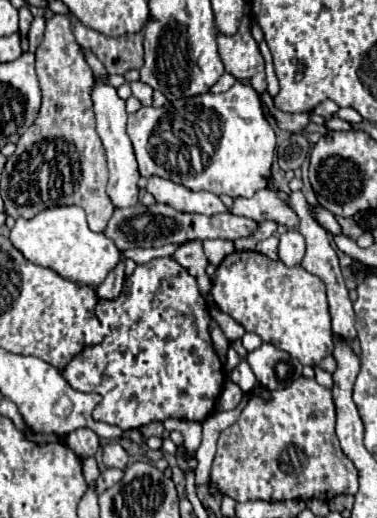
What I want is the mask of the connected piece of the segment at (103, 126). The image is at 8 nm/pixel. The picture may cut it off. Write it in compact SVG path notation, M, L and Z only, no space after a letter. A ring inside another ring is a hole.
M95 81L93 87L93 109L97 119L97 133L105 145L107 161L109 161L109 183L107 183L107 195L115 207L135 207L139 203L139 171L137 171L137 159L133 159L133 145L129 143L129 135L125 131L127 125L127 111L125 101L119 99L115 87Z

